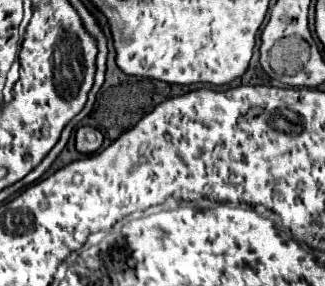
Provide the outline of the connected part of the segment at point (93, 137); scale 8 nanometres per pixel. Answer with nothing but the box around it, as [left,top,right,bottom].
[76,127,102,155]

